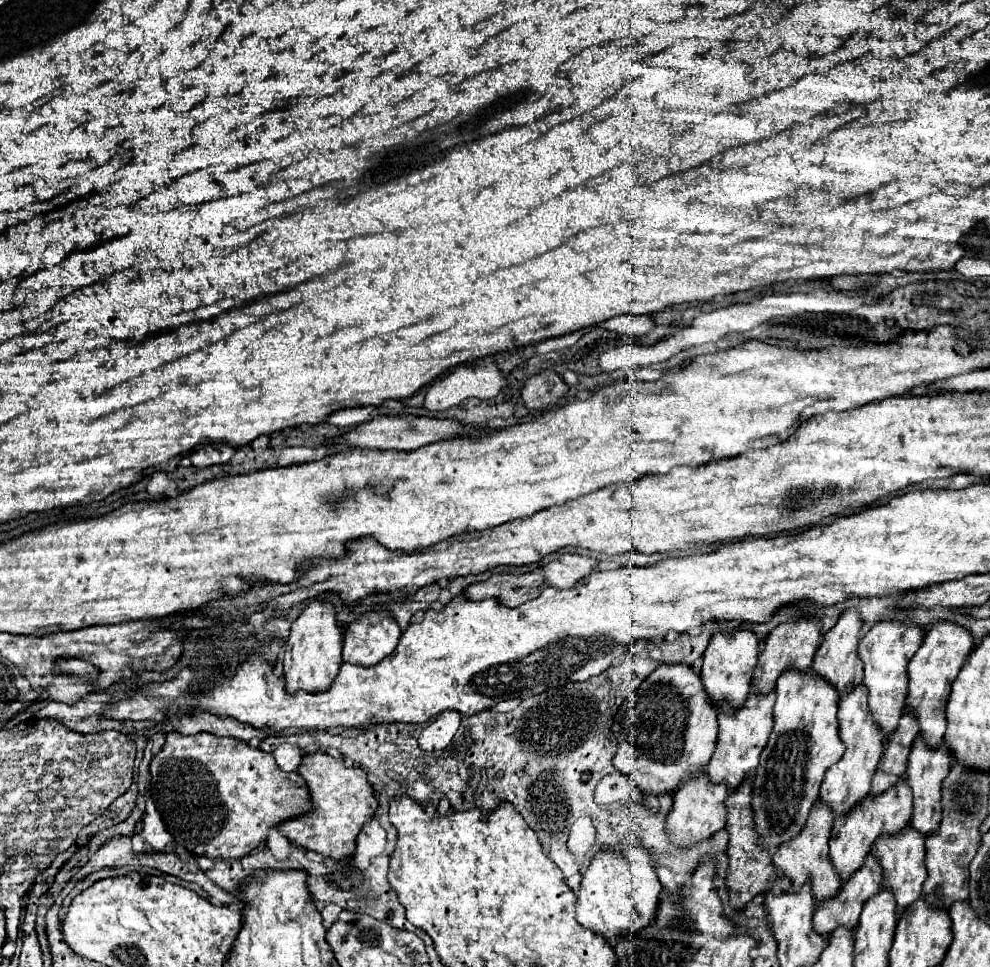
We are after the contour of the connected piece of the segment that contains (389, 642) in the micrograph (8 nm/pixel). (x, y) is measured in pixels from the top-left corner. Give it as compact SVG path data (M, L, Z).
M370 608L344 630L344 662L372 666L396 650L400 634L388 608Z

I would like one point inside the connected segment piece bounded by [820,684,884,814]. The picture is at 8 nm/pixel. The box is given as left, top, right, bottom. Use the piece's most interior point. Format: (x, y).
(848, 780)

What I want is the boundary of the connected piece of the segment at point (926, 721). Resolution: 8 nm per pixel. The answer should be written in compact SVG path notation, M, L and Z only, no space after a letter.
M938 620L926 634L920 650L912 656L908 664L908 698L906 706L916 712L920 734L928 746L940 746L946 730L946 702L950 696L950 686L956 680L966 656L974 648L972 634L954 622Z

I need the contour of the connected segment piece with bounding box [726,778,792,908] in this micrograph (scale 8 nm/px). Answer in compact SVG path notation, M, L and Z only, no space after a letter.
M752 778L744 780L738 790L730 792L726 798L728 806L728 824L726 830L730 834L728 840L728 856L730 856L730 872L726 876L728 892L730 892L730 904L734 908L740 908L748 904L758 892L768 892L768 890L790 890L792 880L780 872L776 872L772 864L772 852L760 846L760 836L756 832L756 822L754 822L754 810L752 810Z

